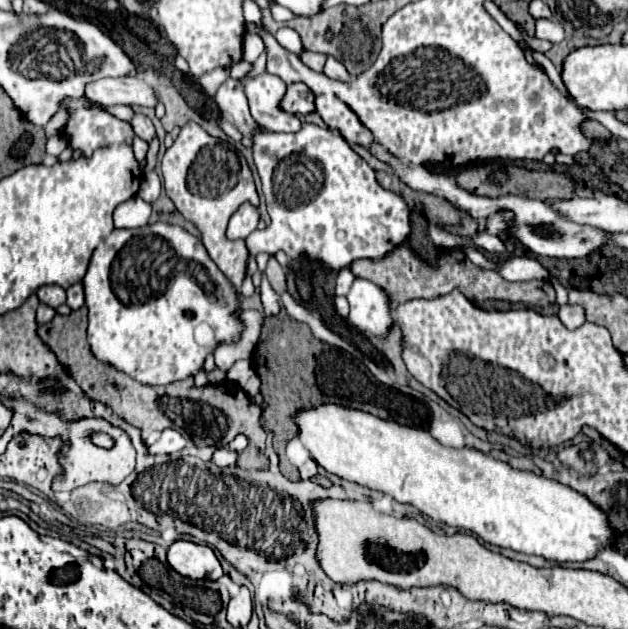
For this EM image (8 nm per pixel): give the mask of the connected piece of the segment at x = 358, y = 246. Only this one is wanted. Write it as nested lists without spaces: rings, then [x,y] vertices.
[[[231,77],[219,87],[215,101],[221,113],[225,113],[227,117],[231,115],[235,127],[243,135],[249,135],[253,141],[253,161],[261,177],[267,211],[271,215],[269,227],[265,227],[263,231],[253,231],[245,239],[249,255],[257,255],[261,251],[277,253],[283,249],[291,259],[307,255],[309,259],[323,261],[327,267],[339,271],[363,257],[381,259],[409,237],[411,225],[409,225],[407,203],[393,191],[379,187],[379,183],[375,181],[375,171],[367,165],[367,161],[363,161],[353,151],[353,147],[343,139],[343,135],[313,123],[303,123],[303,127],[297,133],[263,131],[249,113],[247,97],[243,93],[241,83]]]

